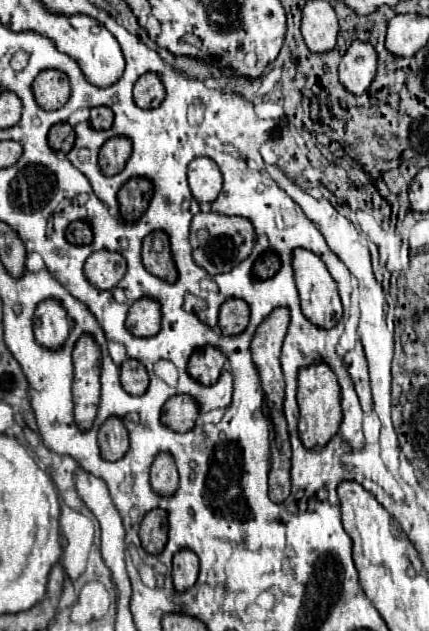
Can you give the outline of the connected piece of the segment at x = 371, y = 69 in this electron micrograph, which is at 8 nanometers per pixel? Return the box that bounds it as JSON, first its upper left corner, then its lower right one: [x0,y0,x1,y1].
[339,41,377,95]

